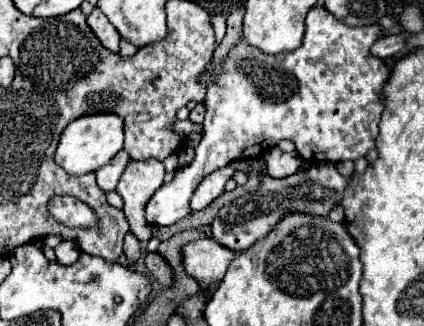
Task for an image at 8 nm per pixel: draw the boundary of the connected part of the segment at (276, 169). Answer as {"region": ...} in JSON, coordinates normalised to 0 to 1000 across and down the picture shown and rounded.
{"region":[[[637,451],[623,469],[632,537],[637,543],[679,543],[693,537],[712,500],[712,482],[698,469],[670,469],[660,451]]]}

